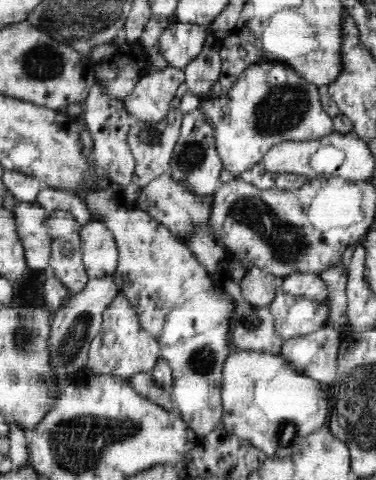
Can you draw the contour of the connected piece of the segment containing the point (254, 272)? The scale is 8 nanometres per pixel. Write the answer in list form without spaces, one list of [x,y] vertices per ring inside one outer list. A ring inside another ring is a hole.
[[[248,269],[240,284],[245,301],[259,307],[270,306],[276,296],[275,279],[261,269]]]

